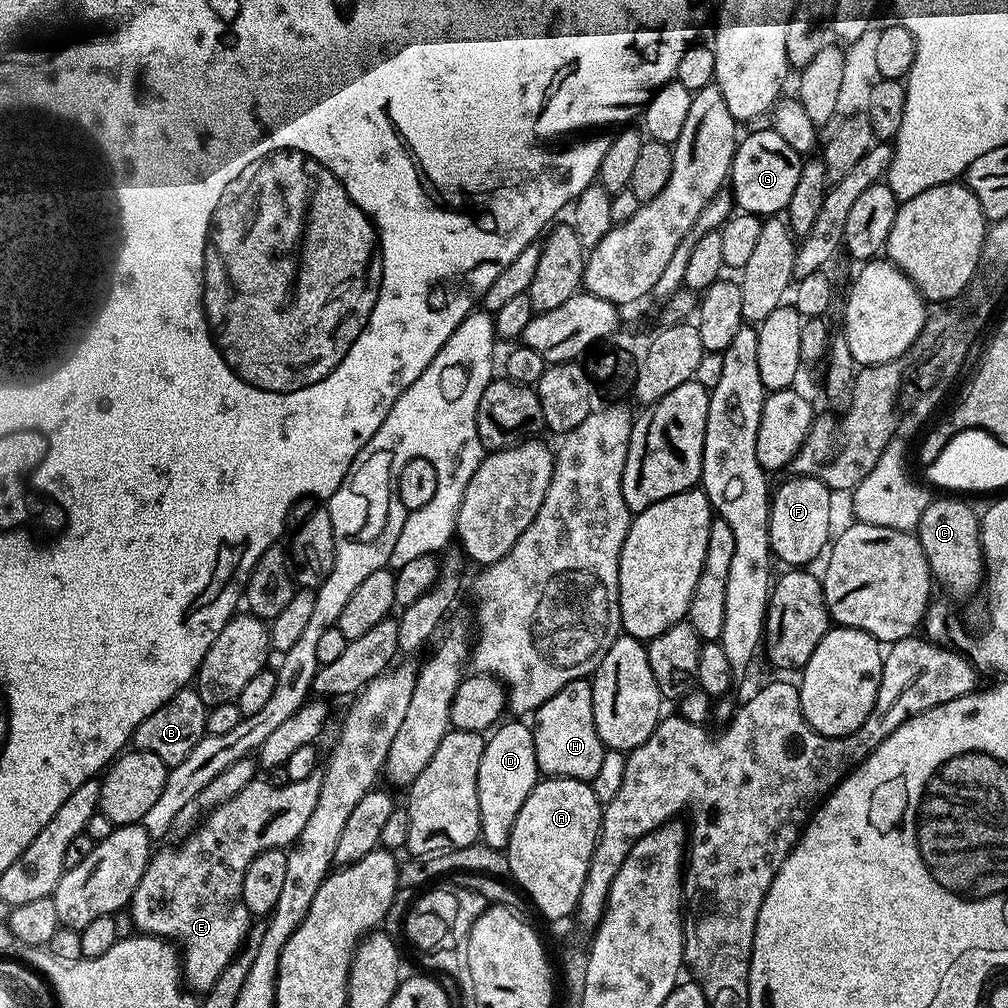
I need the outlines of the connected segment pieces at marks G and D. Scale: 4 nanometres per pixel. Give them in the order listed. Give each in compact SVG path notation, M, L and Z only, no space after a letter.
M771 126L766 130L749 131L744 140L736 146L730 173L730 191L735 207L761 218L772 218L783 213L790 198L794 198L794 185L798 183L798 174L802 156L775 132Z
M507 722L501 723L499 727L495 729L487 737L484 753L482 754L482 762L478 766L478 806L480 807L480 840L483 843L488 844L490 847L498 849L507 849L510 842L510 832L514 826L514 818L518 818L518 810L522 810L522 802L526 802L526 798L530 798L530 790L534 790L536 781L541 779L542 773L538 762L536 761L536 751L534 750L534 738L532 737L532 728L529 725L524 725L524 722L512 722L516 724L507 724Z

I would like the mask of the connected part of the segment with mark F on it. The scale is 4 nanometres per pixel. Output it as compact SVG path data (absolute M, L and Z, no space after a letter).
M793 475L770 496L768 533L773 557L784 566L808 566L811 560L825 555L832 532L832 499L834 493L818 478Z

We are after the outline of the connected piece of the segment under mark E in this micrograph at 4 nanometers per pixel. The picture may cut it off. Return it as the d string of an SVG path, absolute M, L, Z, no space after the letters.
M313 774L305 780L294 780L281 788L271 782L257 783L254 790L243 788L234 798L222 802L222 806L208 813L195 829L187 833L185 844L177 848L164 848L148 861L142 874L142 882L132 895L130 913L136 923L135 931L146 936L163 936L178 945L182 953L182 980L193 993L203 994L218 982L218 974L244 946L250 927L250 913L242 902L242 878L246 866L252 859L266 850L287 849L302 834L314 806L318 806L318 796L323 779Z

